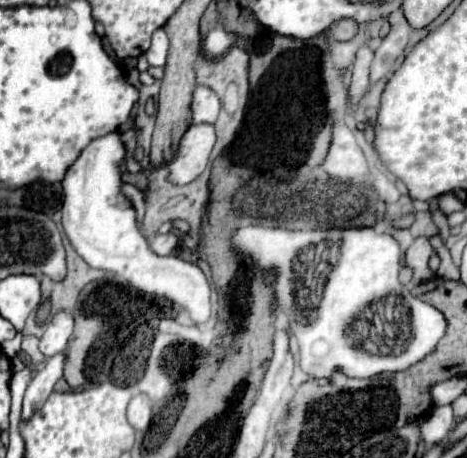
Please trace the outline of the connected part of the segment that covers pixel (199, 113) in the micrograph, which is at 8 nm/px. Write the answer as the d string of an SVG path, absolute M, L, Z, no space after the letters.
M196 86L192 100L192 118L194 124L214 124L220 112L220 98L208 86Z

